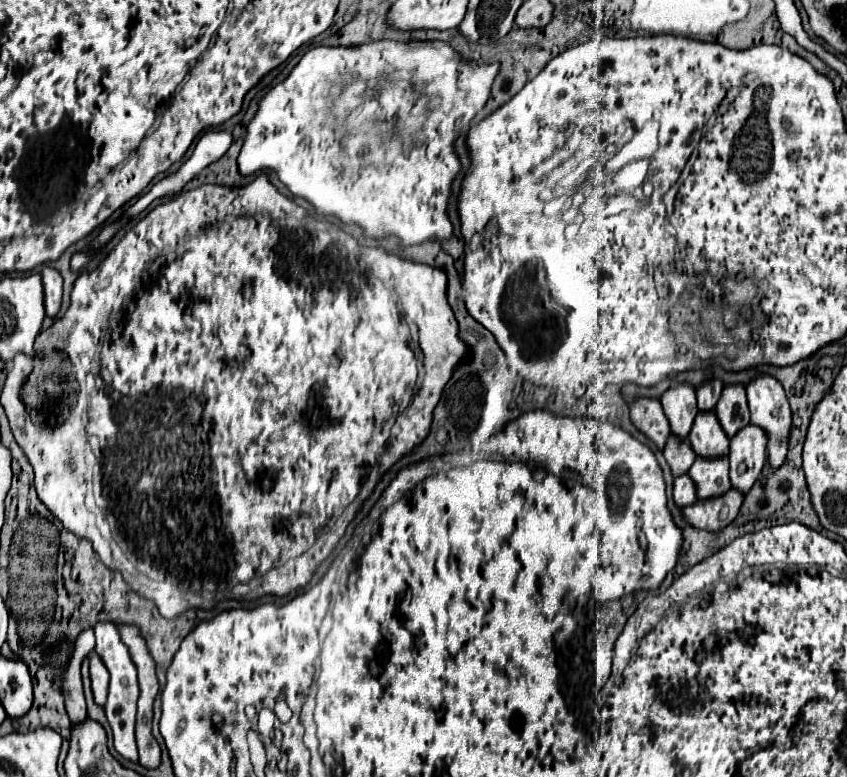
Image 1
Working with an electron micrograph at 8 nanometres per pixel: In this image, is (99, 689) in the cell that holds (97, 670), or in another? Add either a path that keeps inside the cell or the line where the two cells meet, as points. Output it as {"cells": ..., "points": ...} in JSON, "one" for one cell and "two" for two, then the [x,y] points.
{"cells":"one","points":[[102,680]]}

